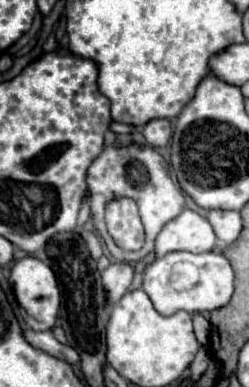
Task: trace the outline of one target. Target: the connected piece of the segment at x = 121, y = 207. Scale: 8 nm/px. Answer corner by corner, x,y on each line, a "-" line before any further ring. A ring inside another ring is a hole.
119,199
107,205
107,229
121,249
137,251
143,247
145,231
133,199

